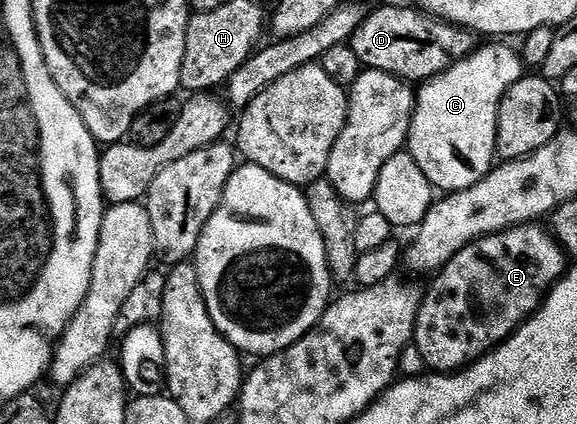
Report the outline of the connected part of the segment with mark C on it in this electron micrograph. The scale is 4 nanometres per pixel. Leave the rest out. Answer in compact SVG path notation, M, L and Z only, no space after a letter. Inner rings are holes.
M487 45L484 49L476 48L474 51L468 52L462 59L456 60L442 75L436 75L422 82L423 86L418 86L417 96L415 98L415 111L411 116L411 132L409 134L409 152L411 156L417 159L417 163L421 167L421 171L425 171L425 175L431 180L432 186L438 187L443 191L454 191L456 189L468 189L471 185L476 185L478 181L491 172L497 161L497 111L499 110L499 100L503 97L503 92L507 90L508 85L518 81L525 73L525 62L518 52L515 53L507 45Z

